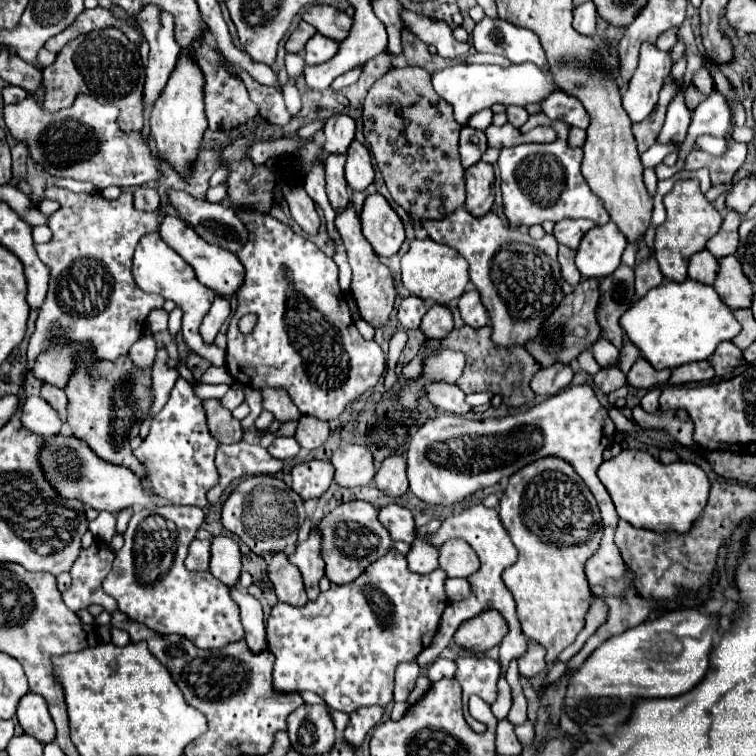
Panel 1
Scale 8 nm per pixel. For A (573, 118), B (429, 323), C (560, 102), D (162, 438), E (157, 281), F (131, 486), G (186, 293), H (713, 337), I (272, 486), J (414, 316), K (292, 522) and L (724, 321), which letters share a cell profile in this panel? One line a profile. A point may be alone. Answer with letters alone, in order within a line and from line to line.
A C
B
D
E G
F
H L
I K
J

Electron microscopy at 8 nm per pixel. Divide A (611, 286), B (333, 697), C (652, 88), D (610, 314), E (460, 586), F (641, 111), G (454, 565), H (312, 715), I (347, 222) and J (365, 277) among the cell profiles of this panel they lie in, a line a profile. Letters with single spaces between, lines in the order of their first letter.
A D
B
C F
E
G
H
I J

